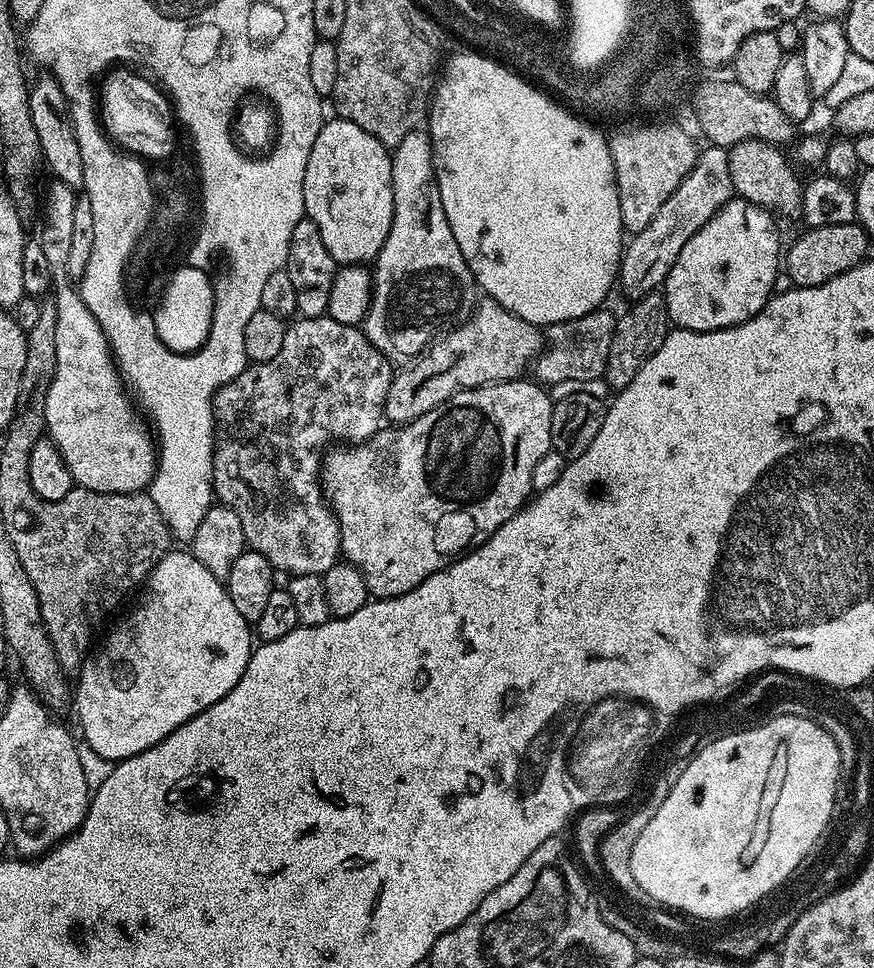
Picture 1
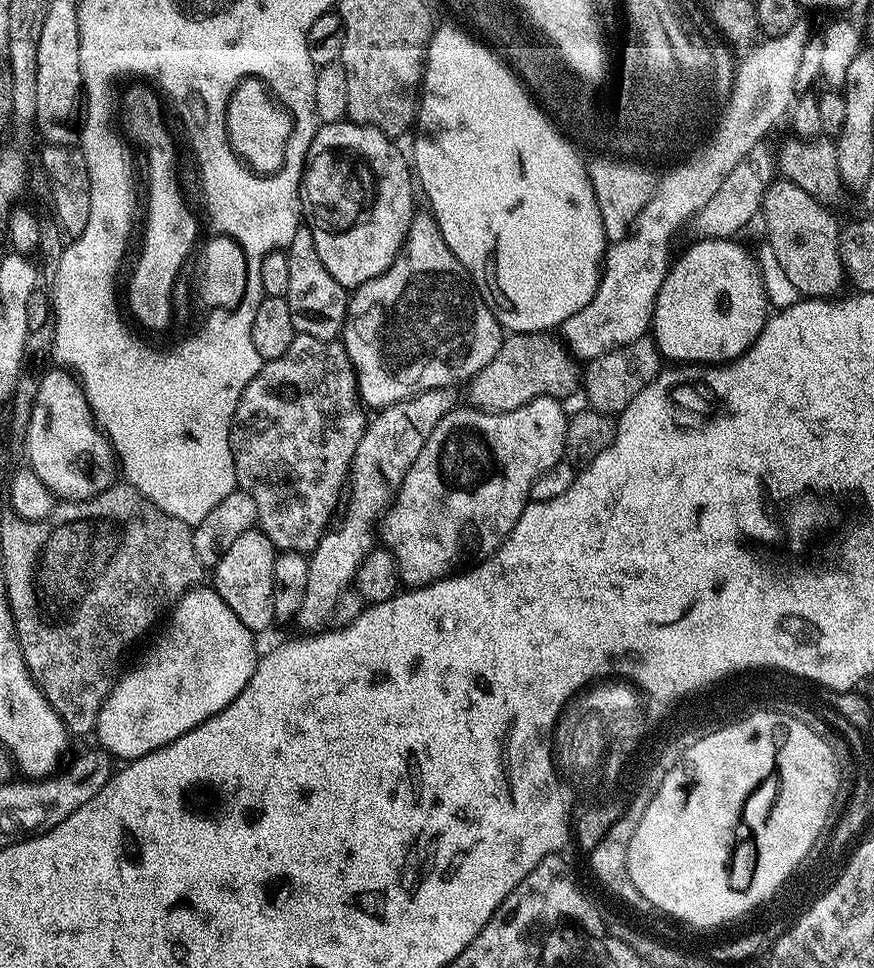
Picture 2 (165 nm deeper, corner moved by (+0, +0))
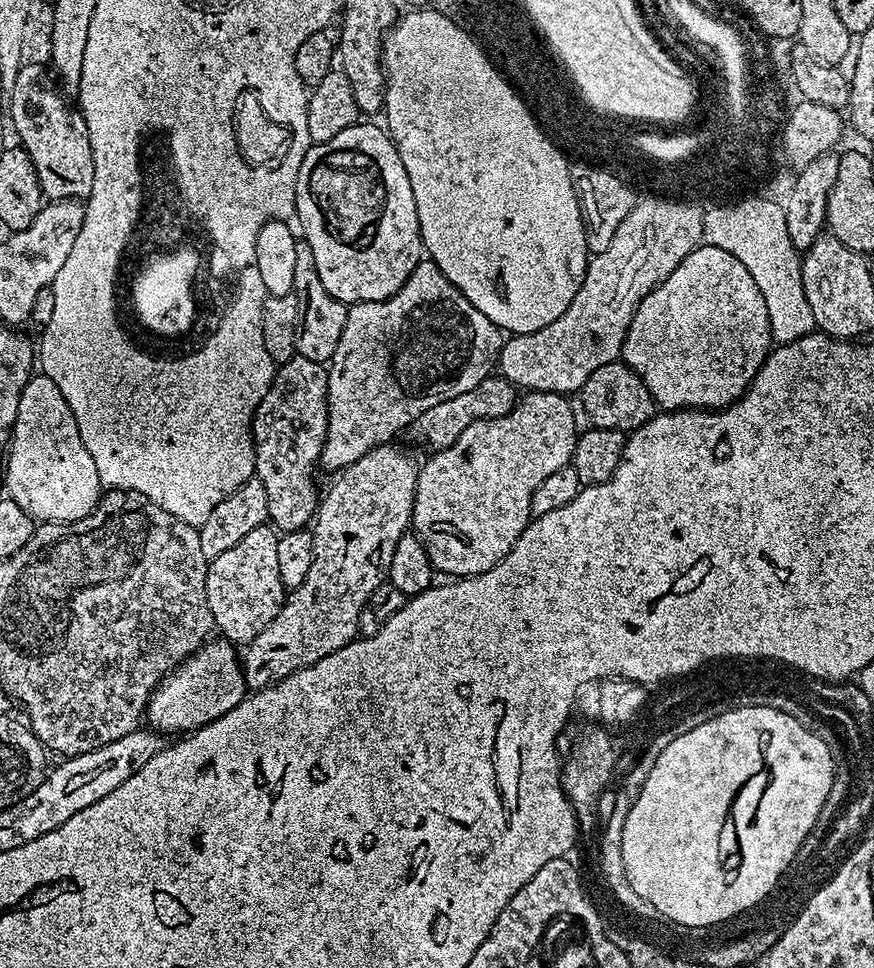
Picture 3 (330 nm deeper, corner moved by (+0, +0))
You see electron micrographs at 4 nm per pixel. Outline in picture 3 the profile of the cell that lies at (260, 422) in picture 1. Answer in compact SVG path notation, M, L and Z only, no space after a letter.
M299 354L276 369L272 385L266 390L252 420L252 443L256 446L254 475L266 486L269 521L281 533L298 532L313 523L318 507L316 468L328 438L328 368Z

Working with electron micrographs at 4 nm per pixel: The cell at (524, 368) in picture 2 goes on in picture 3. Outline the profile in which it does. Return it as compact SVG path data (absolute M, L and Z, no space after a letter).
M490 374L482 382L478 382L474 390L466 390L466 394L457 394L454 398L446 398L446 402L430 406L430 409L420 414L414 423L408 425L406 436L418 442L425 439L431 445L431 449L441 452L446 450L446 446L454 446L454 442L458 442L458 434L462 434L466 426L479 420L497 420L510 414L517 400L517 389L509 380L505 380L499 374Z

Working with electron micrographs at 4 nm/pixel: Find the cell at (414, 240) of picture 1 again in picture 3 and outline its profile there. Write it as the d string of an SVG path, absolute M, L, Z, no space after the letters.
M430 258L421 259L420 265L414 270L414 274L410 274L402 290L398 290L398 294L378 302L351 305L346 326L342 330L342 338L338 342L338 350L332 356L328 368L328 438L320 455L320 464L323 467L342 470L358 462L362 454L374 450L379 444L389 443L399 432L401 435L408 425L414 423L420 414L430 409L430 406L435 406L438 402L446 402L446 398L454 398L457 394L466 394L466 390L474 390L474 386L478 386L478 382L482 382L497 367L505 339L505 333L501 328L494 322L490 322L490 318L486 318L486 314L482 314L478 306L469 302L462 294L462 290L458 290L458 286L454 286L454 282L450 282L450 278L446 278L446 274Z

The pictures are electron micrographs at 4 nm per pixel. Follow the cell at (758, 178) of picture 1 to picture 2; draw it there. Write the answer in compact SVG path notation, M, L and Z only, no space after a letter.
M783 178L773 179L764 195L762 221L768 227L770 255L778 258L778 266L804 298L835 297L840 283L846 280L839 254L842 228L824 208L827 207L806 190Z

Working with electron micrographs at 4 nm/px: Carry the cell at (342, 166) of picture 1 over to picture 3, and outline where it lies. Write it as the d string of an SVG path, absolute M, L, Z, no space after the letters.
M357 122L342 130L342 134L334 134L330 142L312 144L306 158L302 158L296 183L294 216L300 219L303 243L308 244L310 254L314 254L318 278L322 278L322 286L326 286L326 294L349 306L378 302L398 294L420 265L424 252L410 174L406 174L406 166L402 166L396 143L381 125L379 128L376 124L364 123Z

